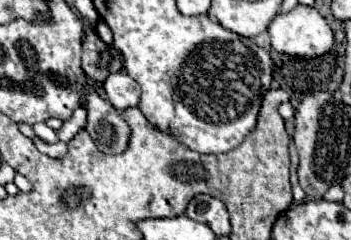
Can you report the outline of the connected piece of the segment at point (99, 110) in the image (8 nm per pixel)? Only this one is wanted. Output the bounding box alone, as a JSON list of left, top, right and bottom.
[87,92,129,154]

